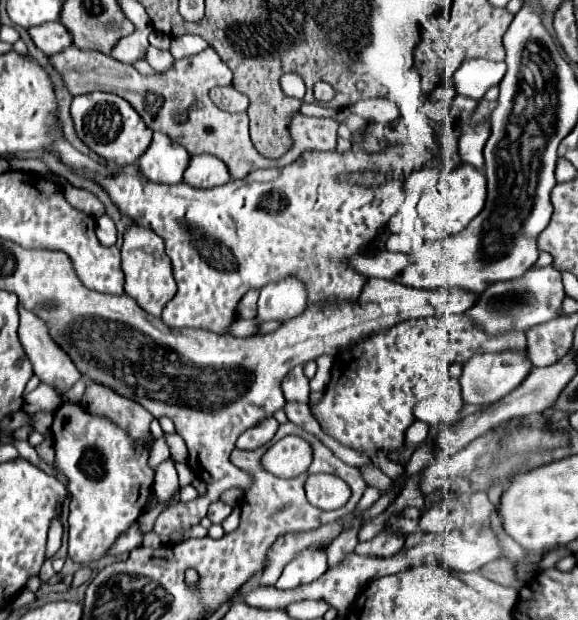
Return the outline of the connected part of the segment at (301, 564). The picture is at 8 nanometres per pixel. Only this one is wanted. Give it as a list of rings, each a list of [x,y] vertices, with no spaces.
[[[305,547],[303,551],[297,553],[297,557],[293,557],[285,565],[275,585],[279,589],[293,589],[315,581],[321,573],[325,573],[325,569],[327,569],[327,547]]]

